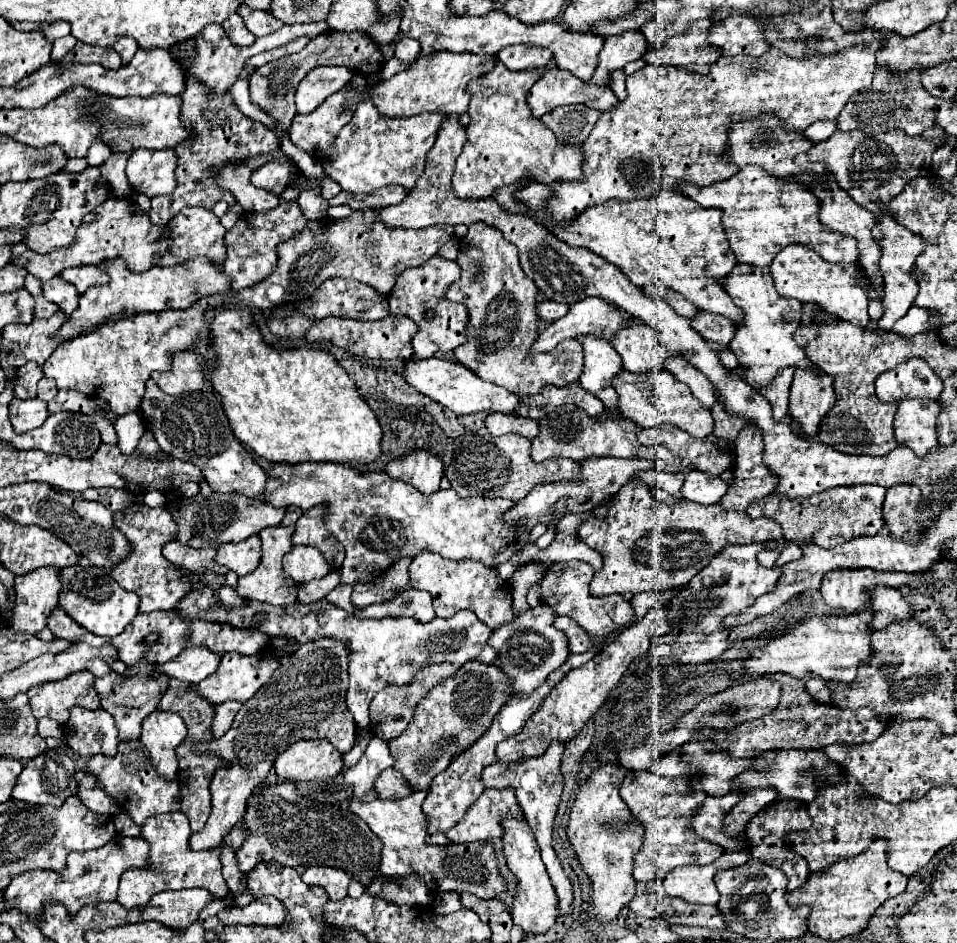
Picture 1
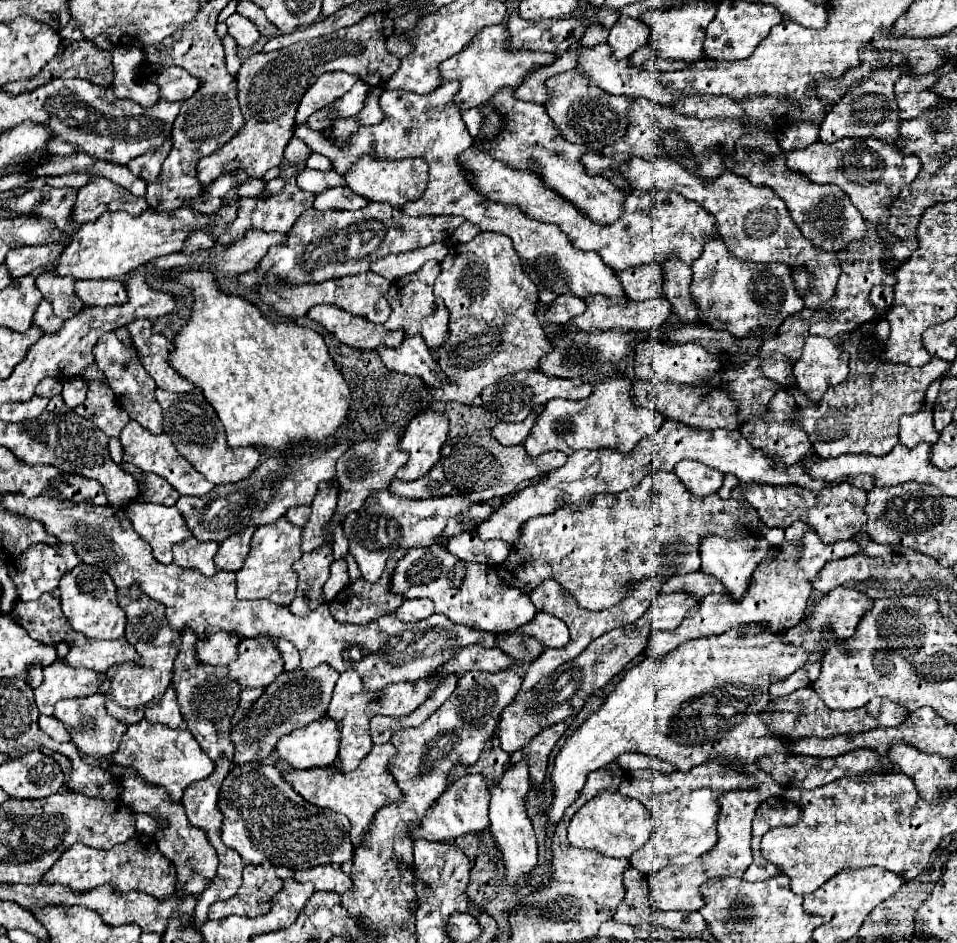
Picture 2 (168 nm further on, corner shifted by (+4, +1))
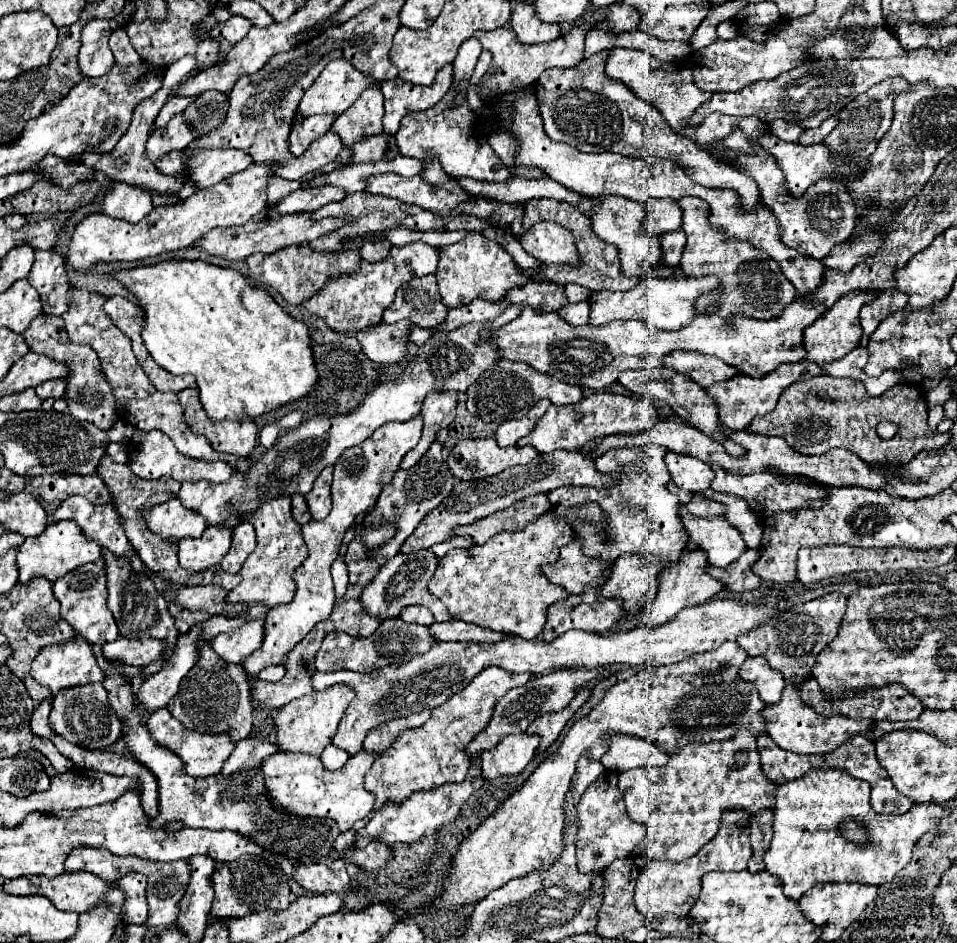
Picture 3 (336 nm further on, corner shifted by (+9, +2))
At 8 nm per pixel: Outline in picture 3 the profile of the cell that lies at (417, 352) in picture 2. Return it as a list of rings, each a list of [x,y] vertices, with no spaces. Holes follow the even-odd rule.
[[[399,321],[393,325],[377,323],[373,327],[367,327],[357,333],[357,339],[361,343],[363,353],[377,363],[397,363],[407,355],[407,343],[409,343],[409,321]]]

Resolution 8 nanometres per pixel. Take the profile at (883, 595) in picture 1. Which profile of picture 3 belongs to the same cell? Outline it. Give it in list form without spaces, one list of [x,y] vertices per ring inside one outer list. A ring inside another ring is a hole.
[[[829,593],[825,597],[781,609],[767,623],[759,625],[747,635],[741,635],[737,643],[751,657],[763,655],[773,669],[783,673],[787,683],[803,683],[811,677],[815,657],[821,653],[821,649],[825,649],[837,637],[839,623],[845,613],[845,603],[847,603],[845,595]]]

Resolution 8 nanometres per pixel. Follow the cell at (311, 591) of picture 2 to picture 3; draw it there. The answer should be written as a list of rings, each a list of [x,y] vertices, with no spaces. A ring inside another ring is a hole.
[[[415,415],[409,421],[389,421],[381,425],[369,439],[365,439],[361,445],[347,449],[341,459],[335,463],[335,473],[333,473],[333,509],[323,521],[309,521],[305,523],[303,529],[303,539],[309,549],[309,557],[295,569],[293,581],[297,585],[297,593],[291,603],[273,607],[267,615],[267,625],[265,625],[265,639],[263,645],[245,659],[243,669],[247,675],[259,675],[261,669],[269,665],[279,665],[283,655],[287,655],[317,623],[325,621],[335,605],[335,593],[333,593],[333,581],[331,581],[331,565],[339,557],[339,547],[343,543],[345,531],[353,525],[355,515],[371,509],[377,503],[377,497],[381,489],[393,479],[395,471],[399,469],[401,459],[405,457],[407,451],[411,451],[419,439],[421,439],[421,429],[423,429],[423,417]]]

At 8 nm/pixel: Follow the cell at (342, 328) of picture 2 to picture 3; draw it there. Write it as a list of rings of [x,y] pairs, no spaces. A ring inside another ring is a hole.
[[[409,243],[403,247],[391,247],[389,255],[383,261],[367,263],[361,261],[359,269],[351,275],[337,275],[325,283],[321,291],[317,291],[311,299],[307,299],[303,305],[309,313],[319,315],[331,329],[339,333],[351,333],[369,327],[371,323],[381,321],[383,311],[393,303],[395,291],[403,283],[407,283],[413,277],[431,275],[437,271],[439,263],[439,249],[431,247],[427,243]]]

